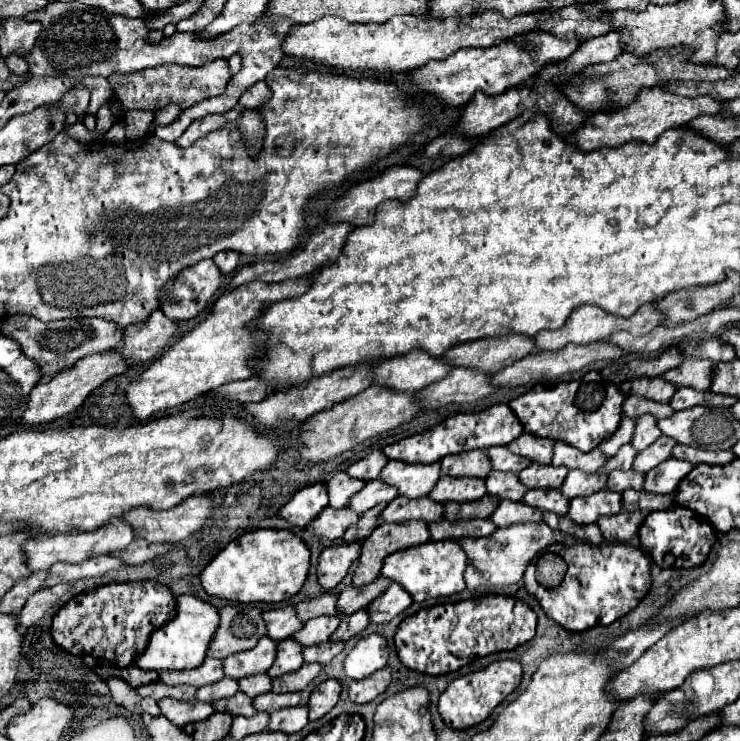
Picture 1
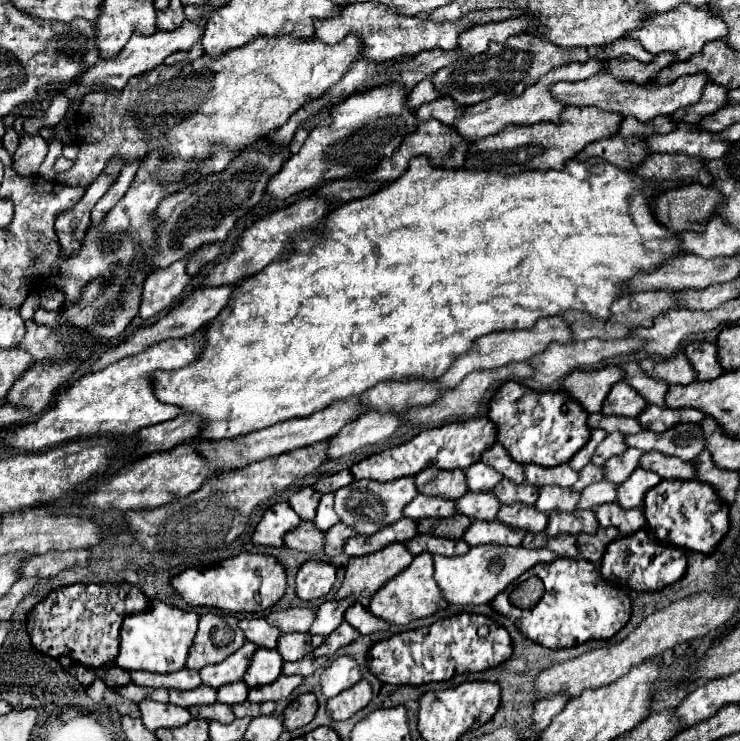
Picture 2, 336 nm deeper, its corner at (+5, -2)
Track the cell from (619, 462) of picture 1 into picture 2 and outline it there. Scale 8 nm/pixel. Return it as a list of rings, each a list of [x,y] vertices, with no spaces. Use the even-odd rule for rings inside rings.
[[[587,464],[587,466],[585,466],[581,472],[579,472],[579,480],[577,480],[577,484],[575,484],[573,488],[583,490],[583,488],[587,488],[589,484],[599,482],[599,480],[603,480],[603,478],[605,478],[605,470],[603,470],[603,466]]]

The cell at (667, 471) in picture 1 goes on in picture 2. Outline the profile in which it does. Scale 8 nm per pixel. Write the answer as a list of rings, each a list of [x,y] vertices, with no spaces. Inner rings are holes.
[[[639,466],[619,486],[619,490],[617,490],[617,504],[621,504],[621,508],[639,508],[643,504],[645,494],[649,492],[649,488],[655,488],[659,482],[661,482],[661,476],[657,476],[655,472],[645,470],[645,468]]]

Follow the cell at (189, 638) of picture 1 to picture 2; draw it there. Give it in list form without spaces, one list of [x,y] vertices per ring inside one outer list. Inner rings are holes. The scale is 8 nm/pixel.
[[[151,602],[149,610],[131,614],[121,626],[121,646],[115,664],[125,670],[149,670],[159,674],[171,674],[185,668],[189,648],[193,644],[199,624],[199,614],[187,612],[165,602]]]

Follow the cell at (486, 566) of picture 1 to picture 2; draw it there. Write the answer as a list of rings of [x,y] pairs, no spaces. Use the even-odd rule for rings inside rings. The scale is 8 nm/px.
[[[483,544],[473,546],[463,556],[433,556],[435,558],[435,580],[441,586],[441,592],[451,604],[487,604],[499,592],[503,592],[513,580],[517,580],[523,572],[533,568],[537,562],[555,560],[557,554],[547,548],[523,548],[523,546],[497,546]]]

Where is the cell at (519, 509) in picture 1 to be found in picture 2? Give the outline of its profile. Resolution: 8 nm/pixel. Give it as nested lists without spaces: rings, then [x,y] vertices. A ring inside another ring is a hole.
[[[473,520],[473,524],[467,528],[463,540],[469,546],[479,544],[507,544],[507,546],[521,546],[525,538],[525,530],[511,528],[499,520]]]

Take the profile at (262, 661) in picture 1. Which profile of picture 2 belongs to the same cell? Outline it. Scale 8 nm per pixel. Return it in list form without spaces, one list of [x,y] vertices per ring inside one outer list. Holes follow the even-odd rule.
[[[245,642],[243,648],[239,648],[231,656],[227,656],[221,664],[213,664],[209,668],[201,668],[201,680],[203,680],[203,684],[207,684],[211,688],[221,688],[225,684],[243,680],[245,670],[249,668],[251,656],[253,656],[255,650],[257,650],[257,644]]]

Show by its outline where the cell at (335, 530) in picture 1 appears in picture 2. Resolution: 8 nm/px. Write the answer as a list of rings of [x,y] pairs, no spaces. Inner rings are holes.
[[[301,522],[293,532],[285,536],[285,546],[303,552],[323,552],[325,532],[315,528],[313,522]]]

